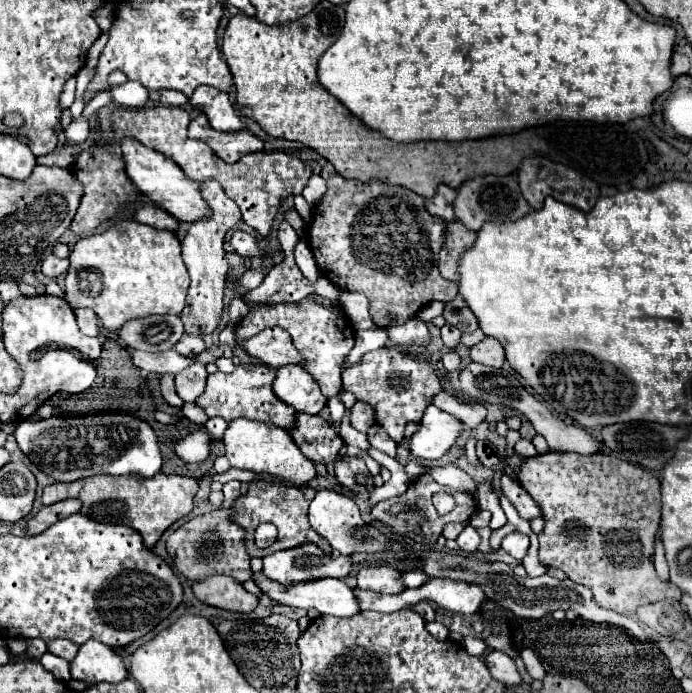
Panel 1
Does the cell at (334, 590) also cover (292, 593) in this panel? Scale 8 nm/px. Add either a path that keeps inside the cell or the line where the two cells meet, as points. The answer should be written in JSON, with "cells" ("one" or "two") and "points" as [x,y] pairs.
{"cells":"one","points":[[313,593]]}

